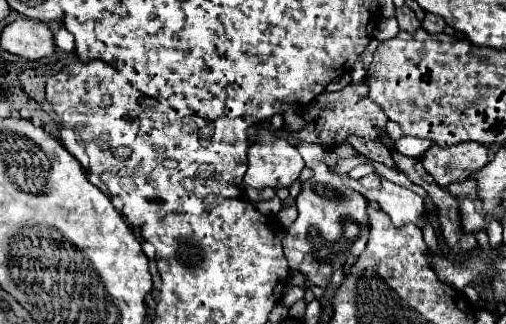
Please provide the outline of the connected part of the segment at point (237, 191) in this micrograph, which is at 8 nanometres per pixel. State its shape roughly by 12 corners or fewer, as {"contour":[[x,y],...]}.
{"contour":[[101,61],[47,81],[123,215],[243,199],[247,123]]}

